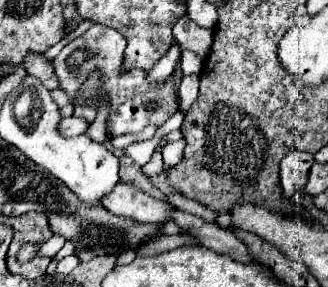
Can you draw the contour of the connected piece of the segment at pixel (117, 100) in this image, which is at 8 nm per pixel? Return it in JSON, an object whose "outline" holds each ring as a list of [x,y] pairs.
{"outline":[[[102,24],[90,26],[84,34],[80,34],[72,42],[68,42],[60,50],[60,54],[52,60],[54,72],[56,72],[58,82],[60,82],[60,90],[64,90],[66,80],[70,76],[70,72],[66,68],[66,58],[78,48],[88,48],[90,50],[90,60],[84,62],[84,66],[82,66],[82,68],[86,68],[84,70],[86,76],[82,78],[82,82],[88,80],[90,72],[98,72],[100,74],[98,84],[100,84],[100,90],[104,92],[104,96],[100,100],[104,100],[104,102],[108,100],[110,102],[110,112],[108,112],[108,120],[106,120],[106,132],[110,136],[138,134],[146,126],[160,128],[172,114],[176,114],[180,110],[180,98],[178,98],[178,92],[176,92],[174,76],[168,76],[162,82],[150,82],[146,70],[120,72],[120,62],[122,62],[122,54],[124,54],[126,48],[126,40],[124,36],[120,36],[120,32],[114,30],[114,28],[106,28]]]}

